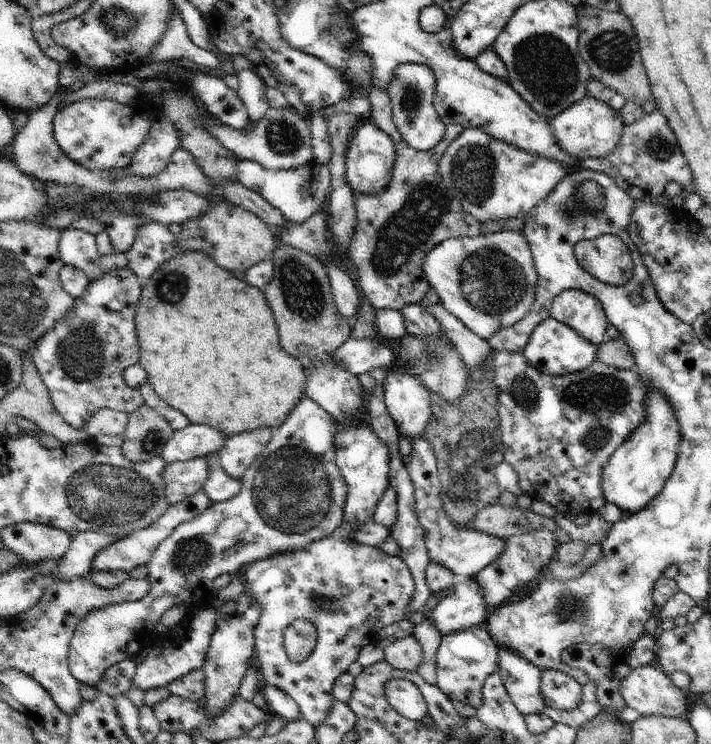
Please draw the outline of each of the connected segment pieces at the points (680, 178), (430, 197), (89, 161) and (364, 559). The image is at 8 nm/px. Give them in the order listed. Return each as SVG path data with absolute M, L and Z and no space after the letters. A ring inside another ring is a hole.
M662 112L643 116L640 120L624 125L623 133L616 146L599 159L582 159L577 162L578 170L600 171L613 178L633 198L634 201L653 200L665 192L665 186L672 181L682 186L692 184L692 174L688 162L684 160L676 136L670 130Z
M373 85L367 96L373 110L370 120L390 135L397 153L393 177L383 193L372 196L353 192L357 224L347 256L360 292L377 312L382 309L399 311L408 305L422 302L424 296L432 290L423 269L425 256L429 251L449 239L476 238L480 235L481 224L449 193L439 169L444 153L465 128L460 124L447 125L447 132L434 148L417 151L408 146L397 131L392 118L389 92Z
M85 98L68 103L53 120L58 146L69 159L91 171L112 171L129 166L136 149L144 144L155 115L138 104L125 105L108 99Z
M343 523L330 536L313 542L302 551L277 553L264 560L253 562L240 573L246 580L245 591L253 596L261 606L261 617L255 630L254 659L261 669L268 685L288 693L299 706L299 718L306 719L314 726L328 716L334 696L332 694L336 679L357 661L360 651L375 644L382 628L407 619L409 606L415 595L415 580L408 565L400 557L388 556L382 549L368 545L357 545L351 540L351 532L360 525ZM319 597L330 602L321 605ZM296 619L306 619L316 625L317 644L310 656L300 664L292 664L283 645L284 631Z

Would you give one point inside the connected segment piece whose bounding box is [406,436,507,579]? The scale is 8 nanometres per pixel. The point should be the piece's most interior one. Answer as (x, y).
(464, 551)

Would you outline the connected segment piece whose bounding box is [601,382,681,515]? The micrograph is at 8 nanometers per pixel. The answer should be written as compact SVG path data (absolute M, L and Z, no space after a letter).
M648 382L649 392L645 399L645 421L616 449L610 456L601 474L601 491L605 502L615 504L622 512L636 514L640 512L654 497L658 497L666 481L674 470L678 453L677 448L681 439L679 424L674 411L663 395Z

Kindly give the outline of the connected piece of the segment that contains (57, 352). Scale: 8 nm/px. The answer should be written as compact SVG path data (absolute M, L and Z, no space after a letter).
M127 266L90 281L83 297L75 299L75 309L59 320L42 337L42 380L49 390L53 408L72 428L84 430L90 419L102 409L114 409L131 415L145 404L140 388L132 388L124 381L124 370L138 364L141 354L135 323L136 309L142 284Z

